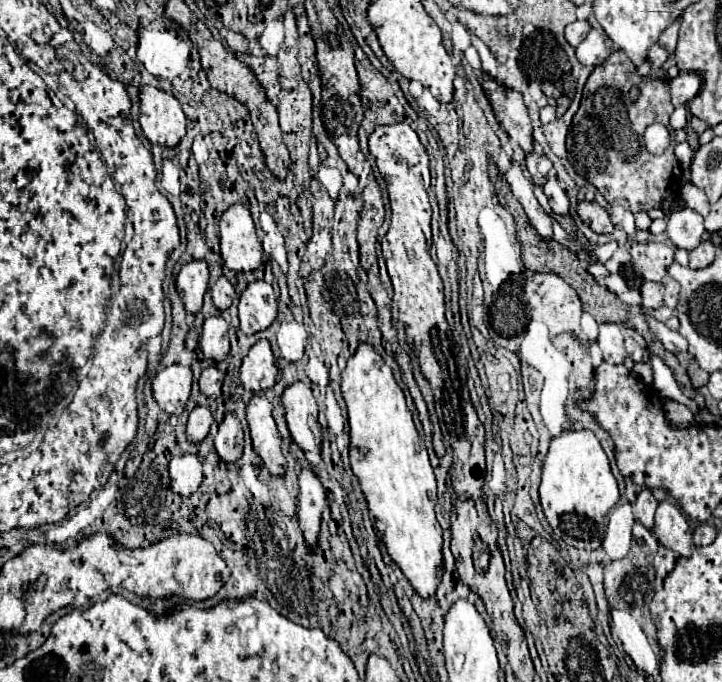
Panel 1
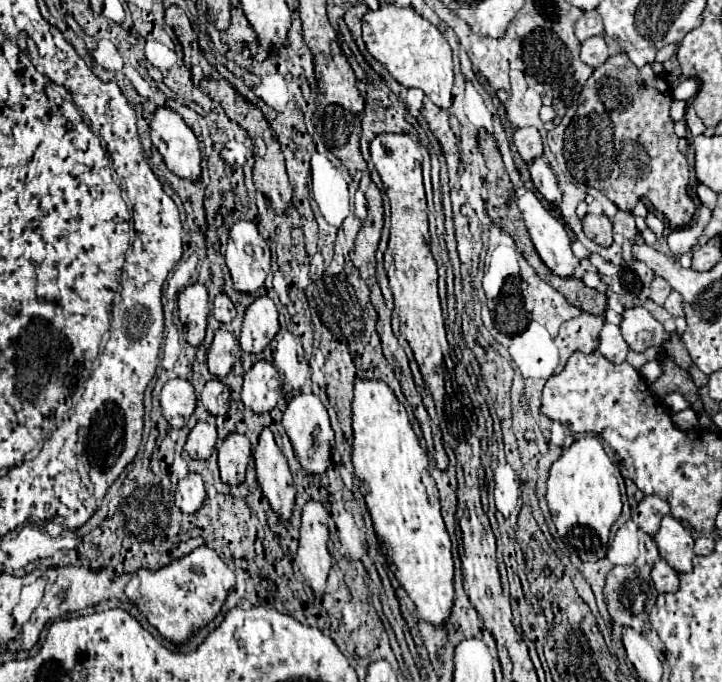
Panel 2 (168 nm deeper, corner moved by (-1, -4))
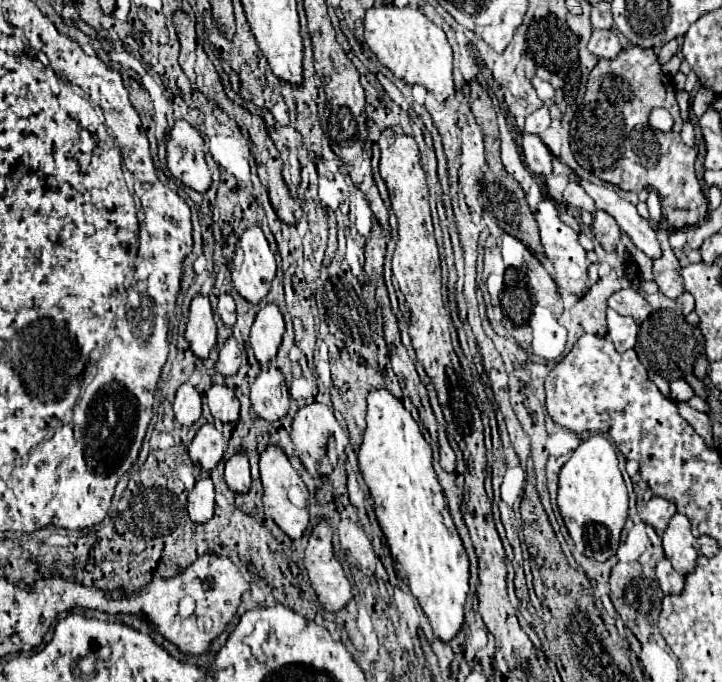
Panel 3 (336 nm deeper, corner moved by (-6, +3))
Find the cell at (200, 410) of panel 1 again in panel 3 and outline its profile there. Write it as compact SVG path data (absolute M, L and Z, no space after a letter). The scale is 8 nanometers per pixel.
M204 424L196 432L188 452L194 464L200 464L202 470L212 470L222 460L224 448L226 448L226 442L222 438L222 432L218 432L212 424Z

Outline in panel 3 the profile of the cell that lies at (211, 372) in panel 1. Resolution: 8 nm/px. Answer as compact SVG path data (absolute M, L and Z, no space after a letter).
M214 384L206 392L206 400L208 400L210 412L216 420L220 420L220 422L236 422L238 420L240 402L238 402L238 398L230 386Z

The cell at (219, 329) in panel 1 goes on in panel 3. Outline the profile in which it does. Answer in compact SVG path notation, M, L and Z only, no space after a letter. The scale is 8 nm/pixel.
M230 336L230 338L226 338L226 342L220 348L216 370L222 376L230 376L230 374L236 374L238 368L240 368L240 346L238 346L236 338Z

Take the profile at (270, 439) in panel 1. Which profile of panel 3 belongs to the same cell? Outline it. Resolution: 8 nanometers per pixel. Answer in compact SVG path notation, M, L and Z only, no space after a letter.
M268 446L260 454L260 478L262 478L262 486L264 486L262 502L264 502L266 516L270 516L290 538L300 538L304 534L304 530L308 528L308 508L292 504L288 498L288 488L300 484L302 478L298 476L298 472L294 470L294 466L290 464L290 460L286 458L286 454L280 446Z

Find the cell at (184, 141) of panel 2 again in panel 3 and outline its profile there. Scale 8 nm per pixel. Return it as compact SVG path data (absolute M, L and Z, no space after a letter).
M176 120L166 142L168 168L174 178L196 192L206 192L212 178L204 160L204 140L192 124Z

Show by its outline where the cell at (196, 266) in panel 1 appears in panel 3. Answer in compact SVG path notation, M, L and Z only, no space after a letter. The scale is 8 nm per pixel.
M204 294L192 298L186 324L186 340L198 358L208 358L210 350L217 344L217 326L212 316L212 306Z

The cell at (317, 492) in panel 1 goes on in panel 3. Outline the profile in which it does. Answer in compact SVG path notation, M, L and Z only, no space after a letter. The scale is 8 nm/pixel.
M320 518L310 534L304 566L320 604L330 612L342 610L350 600L350 582L340 562L334 558L332 528L326 518Z

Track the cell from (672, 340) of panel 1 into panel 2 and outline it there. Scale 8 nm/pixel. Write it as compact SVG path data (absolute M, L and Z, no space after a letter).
M641 305L623 309L621 317L623 319L621 319L619 327L621 327L623 339L627 341L627 345L633 351L645 351L645 349L661 345L669 339L663 325L659 325L657 319Z

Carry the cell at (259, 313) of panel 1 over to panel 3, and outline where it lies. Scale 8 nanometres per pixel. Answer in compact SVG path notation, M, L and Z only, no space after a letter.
M266 304L256 314L250 330L250 346L260 364L268 364L276 356L284 334L284 318L276 304Z

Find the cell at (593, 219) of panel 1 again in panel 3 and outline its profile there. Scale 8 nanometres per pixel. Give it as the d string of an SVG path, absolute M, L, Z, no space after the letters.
M596 210L596 214L594 214L592 232L606 252L612 252L620 240L620 228L618 228L616 220L612 220L612 216L608 216L606 212L600 212L600 210Z

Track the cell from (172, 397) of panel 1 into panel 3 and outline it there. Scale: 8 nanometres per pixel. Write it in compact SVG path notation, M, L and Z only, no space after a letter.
M184 382L178 390L176 390L176 398L174 398L174 416L182 426L192 426L200 414L202 414L202 402L200 402L200 394L198 390L190 384Z

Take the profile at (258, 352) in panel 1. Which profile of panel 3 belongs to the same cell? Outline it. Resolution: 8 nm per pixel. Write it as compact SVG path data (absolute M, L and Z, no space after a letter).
M268 366L256 376L250 386L250 402L256 414L268 422L286 416L290 408L290 392L280 368Z

